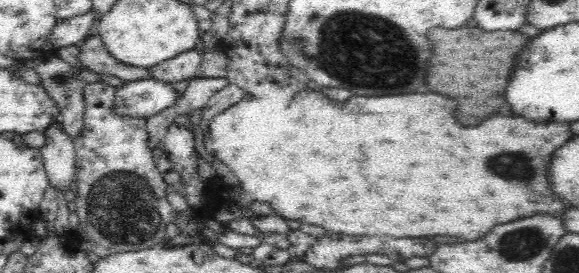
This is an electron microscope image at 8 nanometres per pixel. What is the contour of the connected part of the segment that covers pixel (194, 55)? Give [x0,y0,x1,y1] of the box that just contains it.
[148,48,202,84]

